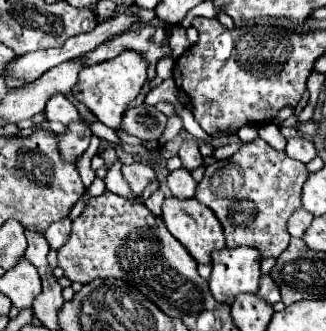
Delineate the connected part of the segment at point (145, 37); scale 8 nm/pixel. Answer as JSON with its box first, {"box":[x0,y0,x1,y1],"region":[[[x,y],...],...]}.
{"box":[80,26,170,82],"region":[[[142,26],[138,30],[128,30],[120,36],[114,36],[110,40],[102,42],[102,46],[80,56],[80,60],[84,66],[92,66],[92,64],[100,64],[104,60],[112,60],[124,50],[138,50],[144,54],[144,58],[150,62],[148,82],[152,82],[156,76],[156,70],[154,70],[156,60],[160,56],[170,56],[170,46],[166,42],[166,30],[160,26]]]}

